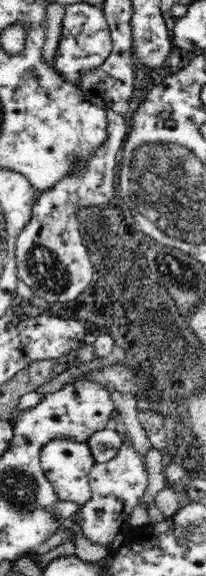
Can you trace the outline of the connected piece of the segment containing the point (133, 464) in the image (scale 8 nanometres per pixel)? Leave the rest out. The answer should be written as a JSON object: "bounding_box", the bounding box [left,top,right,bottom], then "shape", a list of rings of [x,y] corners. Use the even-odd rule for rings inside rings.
{"bounding_box":[77,415,150,547],"shape":[[[121,415],[117,416],[115,423],[110,427],[123,436],[123,445],[121,445],[119,453],[113,459],[105,463],[95,463],[90,469],[87,478],[91,499],[79,509],[82,521],[77,528],[91,543],[107,545],[108,547],[115,541],[117,535],[125,534],[121,526],[128,523],[131,512],[135,509],[135,505],[139,505],[142,495],[150,491],[146,463],[143,460],[143,456],[133,449]]]}

